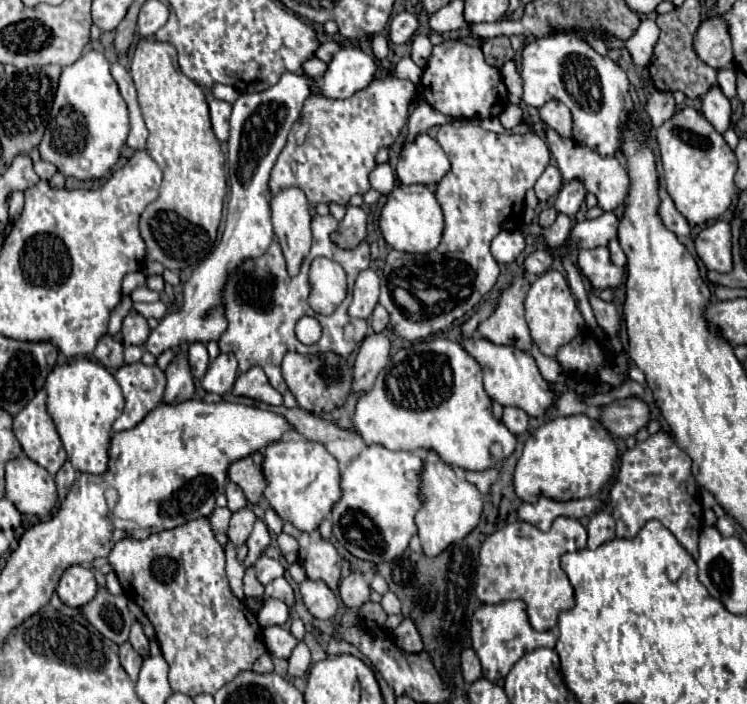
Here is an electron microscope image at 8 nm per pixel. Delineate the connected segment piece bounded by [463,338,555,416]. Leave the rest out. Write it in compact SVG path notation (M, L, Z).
M469 338L463 342L463 348L479 362L483 370L483 386L491 400L503 406L517 406L529 416L541 416L553 404L555 394L549 390L549 384L541 376L529 352L521 352L513 346L499 346L485 338Z

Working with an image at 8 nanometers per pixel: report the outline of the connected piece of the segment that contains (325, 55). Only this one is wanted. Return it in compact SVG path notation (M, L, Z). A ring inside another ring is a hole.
M329 40L329 42L325 42L325 44L319 46L319 50L317 50L315 56L317 56L319 60L323 60L323 62L329 62L329 60L333 58L333 52L337 52L337 48L341 48L341 44Z

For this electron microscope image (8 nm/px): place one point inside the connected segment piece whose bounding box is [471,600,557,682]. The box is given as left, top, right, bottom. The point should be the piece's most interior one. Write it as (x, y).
(501, 634)

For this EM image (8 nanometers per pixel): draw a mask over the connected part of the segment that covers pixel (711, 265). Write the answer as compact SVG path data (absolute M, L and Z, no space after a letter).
M723 220L703 228L695 238L695 248L707 270L729 272L731 262L731 226Z

